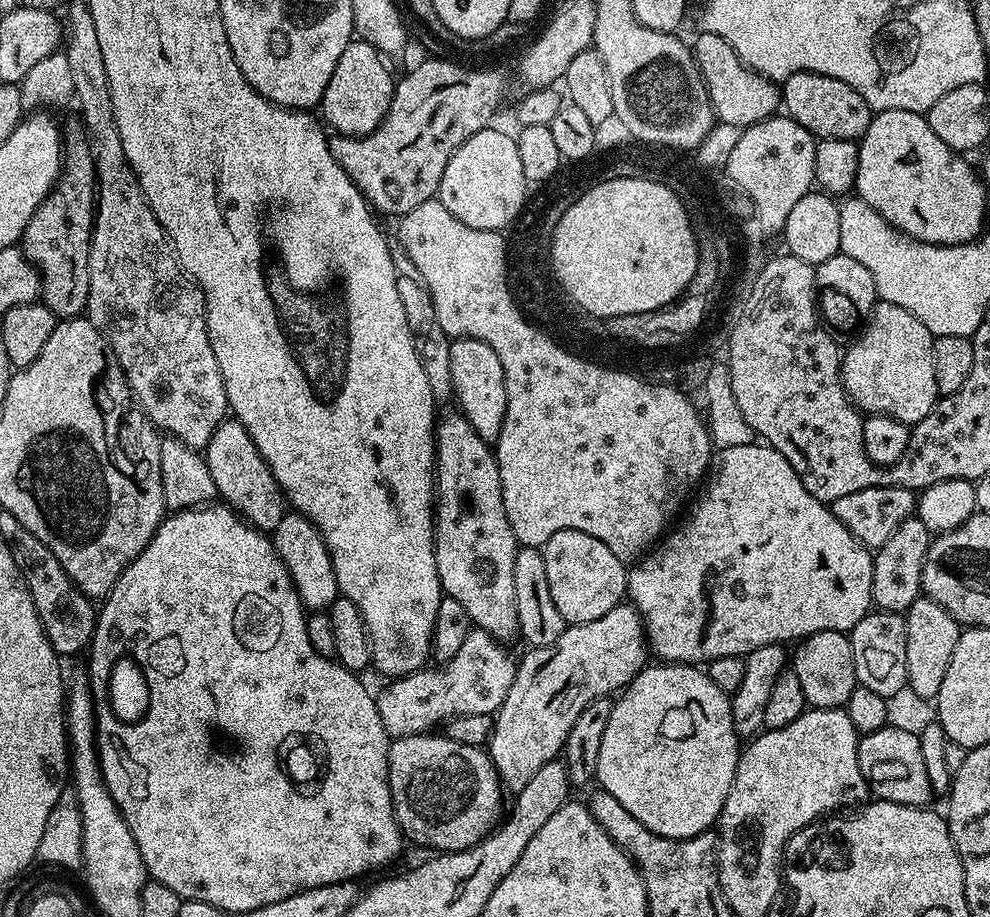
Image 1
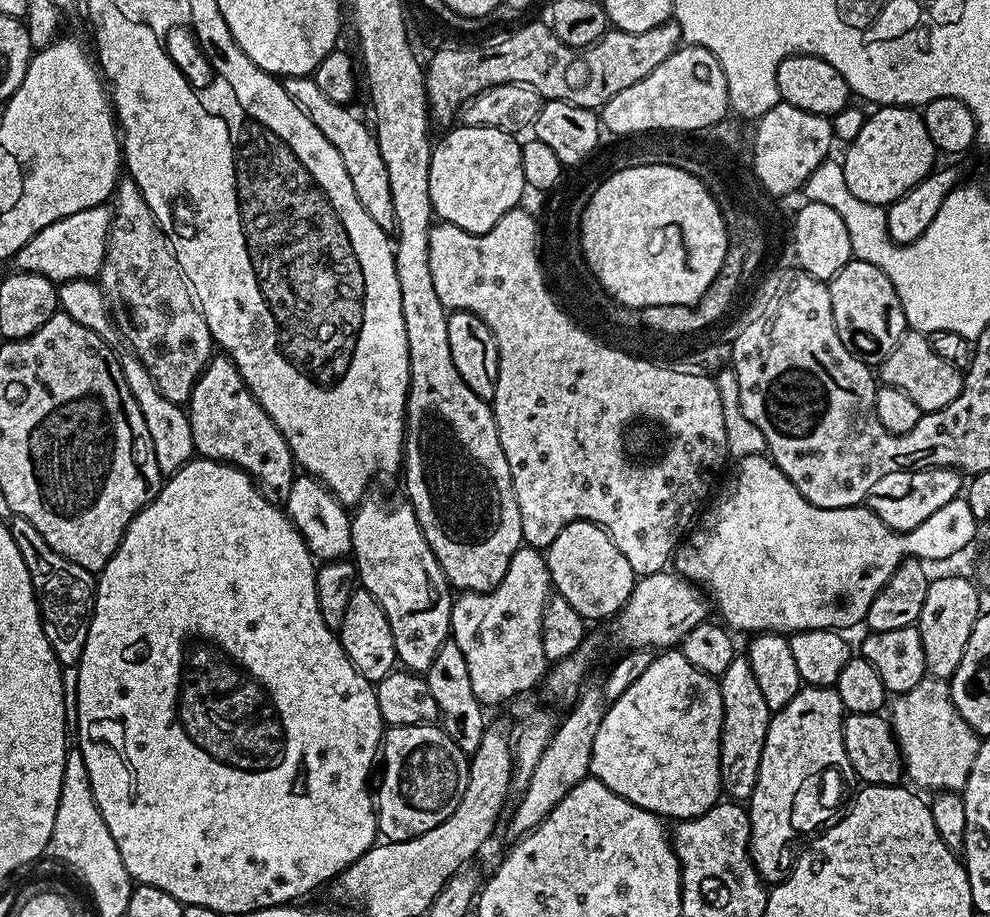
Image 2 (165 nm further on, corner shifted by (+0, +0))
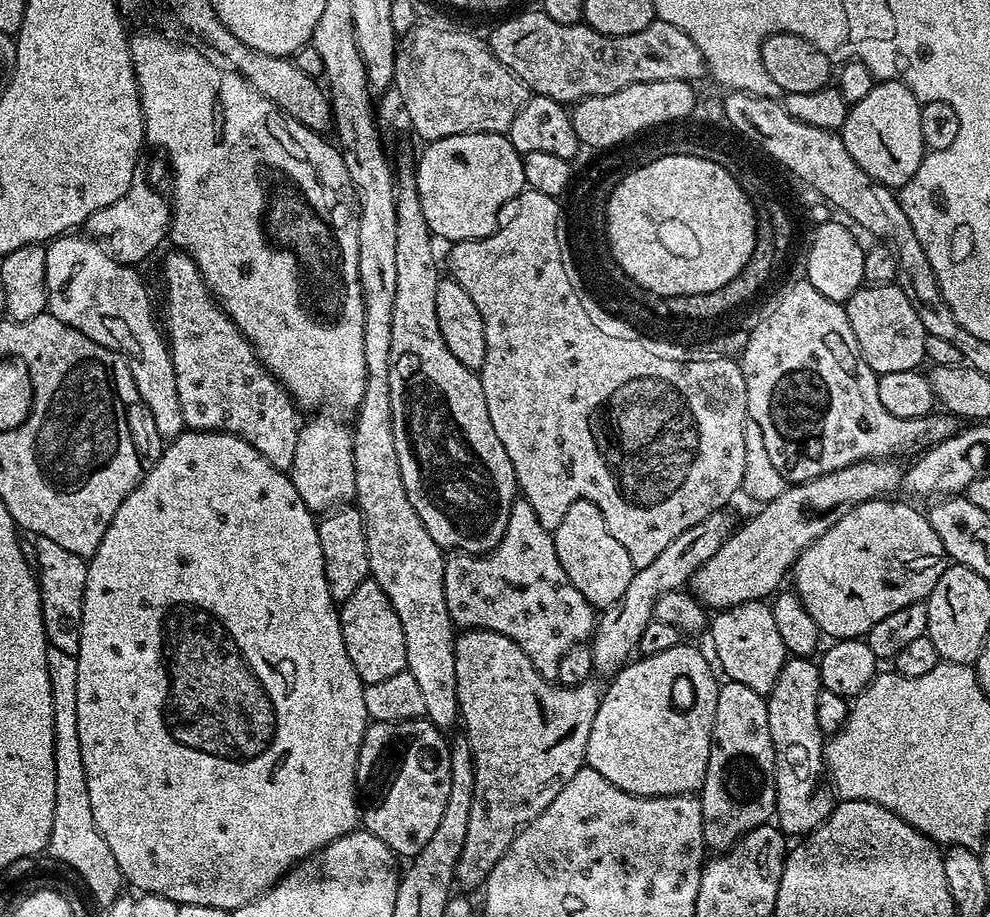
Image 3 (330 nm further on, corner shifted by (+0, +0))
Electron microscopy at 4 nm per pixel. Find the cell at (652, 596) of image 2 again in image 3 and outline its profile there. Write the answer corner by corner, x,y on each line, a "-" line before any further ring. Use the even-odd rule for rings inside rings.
891,459
886,460
860,460
857,464
846,466
842,470
834,470
825,476
819,476
816,480
793,484
785,487
785,492
780,492
757,516
752,516
744,525
737,527
729,535
728,539
718,546
718,554
710,558
693,574
690,581
690,591
705,609
719,610
721,608
733,608
739,604
745,604
747,600
767,601
781,587
780,582
789,575
792,565
834,522
838,522
850,510
854,510
859,504
865,504
868,500
887,497
902,484
902,468
899,463

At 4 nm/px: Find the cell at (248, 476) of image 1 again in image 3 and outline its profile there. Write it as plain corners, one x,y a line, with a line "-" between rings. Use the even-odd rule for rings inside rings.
172,250
172,253
164,260
164,296
168,299
166,339
170,345
172,361
174,362
174,378
178,378
178,403
182,405
182,418
184,419
185,429
197,432
229,432
231,436
242,438
242,442
250,442
250,446
254,446
254,450
258,450
258,454
262,454
262,458
266,458
266,462
270,462
270,466
274,466
280,472
288,472
292,467
294,453
296,447
298,447
298,434
300,433
300,425
302,423
301,413
298,411
292,397
284,389
283,384
256,357
256,351
252,349
251,342
240,333
236,323
224,313
219,300
208,289
208,283
204,281
204,275
198,270
194,258
183,250

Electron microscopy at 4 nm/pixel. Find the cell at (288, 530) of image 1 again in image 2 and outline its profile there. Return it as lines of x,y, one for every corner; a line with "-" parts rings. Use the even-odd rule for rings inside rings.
297,475
296,481
290,486
290,498
282,502
282,507
290,522
302,534
310,554
317,561
343,560
351,553
352,521
349,509
315,476

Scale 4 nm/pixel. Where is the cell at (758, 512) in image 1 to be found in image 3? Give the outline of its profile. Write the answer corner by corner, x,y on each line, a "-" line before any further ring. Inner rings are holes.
877,498
859,504
850,514
846,514
826,534
819,536
802,554
790,571
791,587
802,602
806,614
814,618
825,637
837,640
854,640
867,637
871,628
882,618
910,606
927,601
934,590
938,578
947,570
950,563
948,551
942,546
942,538
930,526
923,511
899,504
896,498

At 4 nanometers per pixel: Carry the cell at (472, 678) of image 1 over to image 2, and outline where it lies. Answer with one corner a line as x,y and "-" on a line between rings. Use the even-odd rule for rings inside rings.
521,546
510,558
506,578
494,590
464,590
453,599
450,638
466,654
470,686
481,704
500,704
541,683
550,667
542,650
542,614
552,591
545,553

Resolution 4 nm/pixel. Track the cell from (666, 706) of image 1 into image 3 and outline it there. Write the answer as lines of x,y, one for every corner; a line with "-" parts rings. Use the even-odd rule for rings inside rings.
681,642
681,643
679,643
679,644
676,644
676,645
674,645
674,646
673,646
673,648
672,648
672,649
668,649
668,650
664,650
664,651
662,651
662,652
661,652
661,653
658,653
658,654
654,654
654,655
653,655
653,656
640,656
640,657
639,657
639,658
636,658
636,659
633,659
633,660
632,660
632,661
631,661
631,662
629,662
629,663
627,663
627,664
625,664
625,665
624,665
624,667
623,667
623,668
621,668
621,669
620,669
620,671
619,671
619,672
617,672
617,673
616,673
616,675
615,675
615,676
613,676
613,677
611,677
611,679
609,679
609,680
608,680
608,681
607,681
607,684
608,684
608,688
607,688
607,684
606,684
606,687
605,687
605,688
604,688
604,689
603,689
603,692
602,692
602,695
601,695
601,698
600,698
600,705
599,705
599,706
598,706
598,714
594,714
594,726
590,726
590,742
589,742
589,743
588,743
588,745
587,745
587,746
586,746
586,754
585,754
585,755
584,755
584,758
585,758
585,761
586,761
586,764
587,764
587,767
589,767
589,768
593,768
593,769
594,769
594,770
598,770
598,774
602,774
602,778
606,778
606,782
614,782
614,786
618,786
618,790
626,790
626,791
627,791
627,792
629,792
629,793
630,793
630,794
634,794
634,795
635,795
635,796
686,796
686,795
689,795
689,794
696,794
696,793
699,793
699,791
700,791
700,789
701,789
701,788
703,788
703,786
704,786
704,779
705,779
705,778
706,778
706,766
707,766
707,765
708,765
708,763
709,763
709,762
710,762
710,746
711,746
711,745
712,745
712,727
713,727
713,726
714,726
714,710
718,710
718,690
719,690
719,689
720,689
720,686
721,686
721,681
720,681
720,680
719,680
719,679
717,679
717,680
716,680
716,676
717,676
717,673
716,673
716,672
715,672
715,671
714,671
714,668
713,668
713,665
712,665
712,664
711,664
711,663
710,663
710,660
709,660
709,664
710,664
710,665
708,665
708,660
707,660
707,658
706,658
706,657
704,657
704,656
703,656
703,654
702,654
702,653
700,653
700,652
699,652
699,650
698,650
698,649
696,649
696,648
695,648
695,646
694,646
694,645
692,645
692,644
695,644
695,643
692,643
692,642

